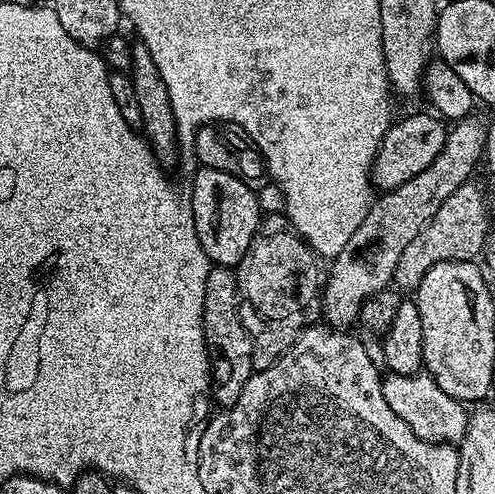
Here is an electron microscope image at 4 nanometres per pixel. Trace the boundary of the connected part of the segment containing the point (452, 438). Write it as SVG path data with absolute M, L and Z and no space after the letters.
M426 372L413 375L391 373L382 378L381 384L385 403L389 403L393 415L402 419L413 435L436 443L458 443L463 440L469 416L468 410L463 410L466 409L464 402L445 395L445 391L441 391L441 387L437 387L437 383Z

